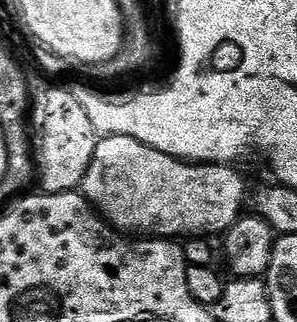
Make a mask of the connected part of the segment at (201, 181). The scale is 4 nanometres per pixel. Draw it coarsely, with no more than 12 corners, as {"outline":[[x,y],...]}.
{"outline":[[101,136],[82,193],[128,235],[220,235],[245,212],[231,164]]}

